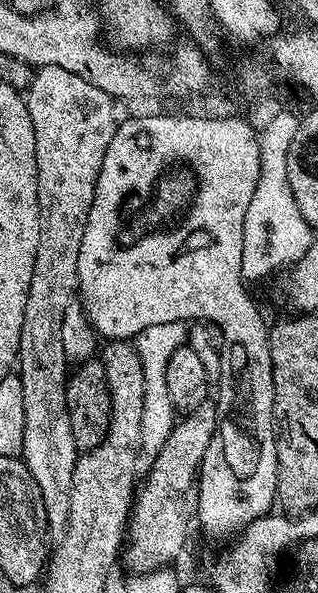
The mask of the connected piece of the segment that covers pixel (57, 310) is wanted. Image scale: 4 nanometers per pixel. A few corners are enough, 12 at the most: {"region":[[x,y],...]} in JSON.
{"region":[[59,67],[24,98],[40,245],[16,374],[49,534],[80,454],[60,338],[116,103]]}

